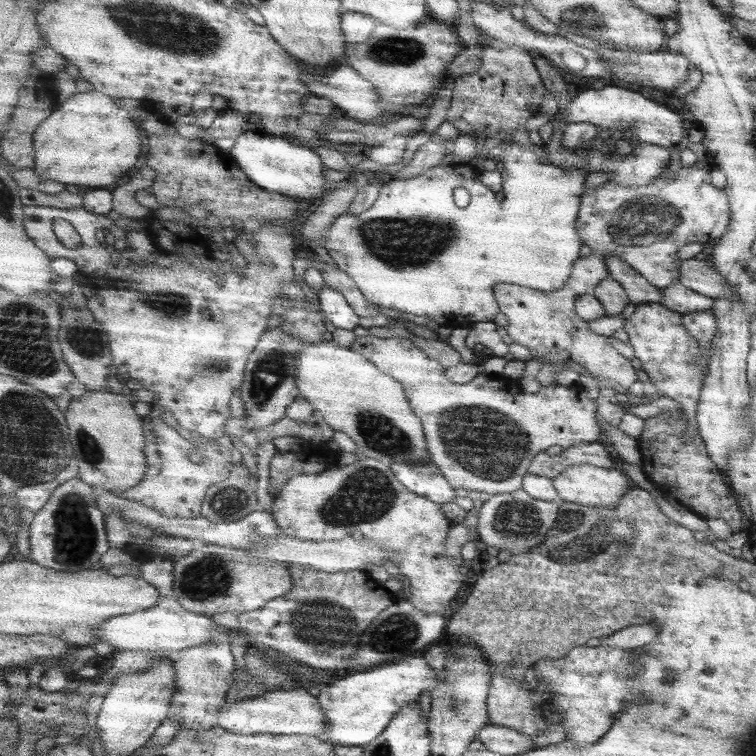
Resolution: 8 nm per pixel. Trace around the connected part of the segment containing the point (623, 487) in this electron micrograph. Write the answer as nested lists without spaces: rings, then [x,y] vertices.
[[[577,464],[567,468],[563,474],[559,474],[555,480],[555,490],[565,502],[581,504],[587,508],[615,508],[625,494],[629,494],[635,486],[629,480],[629,476],[621,468],[605,468],[605,466],[593,466],[593,464]]]

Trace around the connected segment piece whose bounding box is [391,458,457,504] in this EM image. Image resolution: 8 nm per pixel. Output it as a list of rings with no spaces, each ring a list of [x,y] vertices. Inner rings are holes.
[[[429,458],[423,464],[393,464],[393,472],[397,474],[397,480],[413,494],[433,500],[437,504],[455,502],[457,492],[447,480],[447,474]]]

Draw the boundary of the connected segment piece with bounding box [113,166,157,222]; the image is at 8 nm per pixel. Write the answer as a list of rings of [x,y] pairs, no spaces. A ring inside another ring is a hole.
[[[143,166],[137,174],[131,176],[131,182],[113,190],[115,200],[113,200],[113,210],[123,218],[133,218],[133,220],[147,220],[149,218],[149,208],[141,206],[135,196],[139,190],[153,188],[157,182],[157,172],[149,166]]]

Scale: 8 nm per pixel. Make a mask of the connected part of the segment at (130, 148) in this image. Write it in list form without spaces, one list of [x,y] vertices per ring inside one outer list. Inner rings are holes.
[[[95,90],[71,94],[35,134],[35,172],[43,180],[57,180],[63,186],[77,184],[85,190],[113,190],[115,182],[139,162],[143,144],[145,132],[141,134],[133,116],[121,108],[121,100]]]

